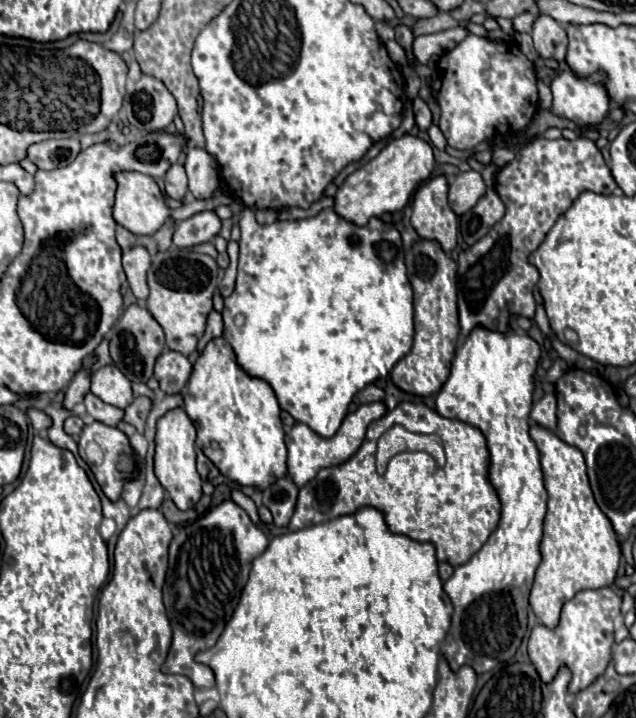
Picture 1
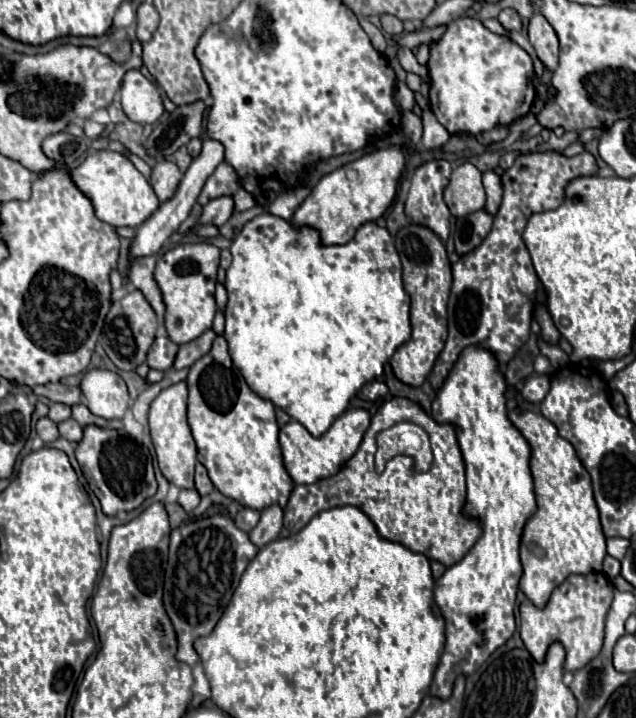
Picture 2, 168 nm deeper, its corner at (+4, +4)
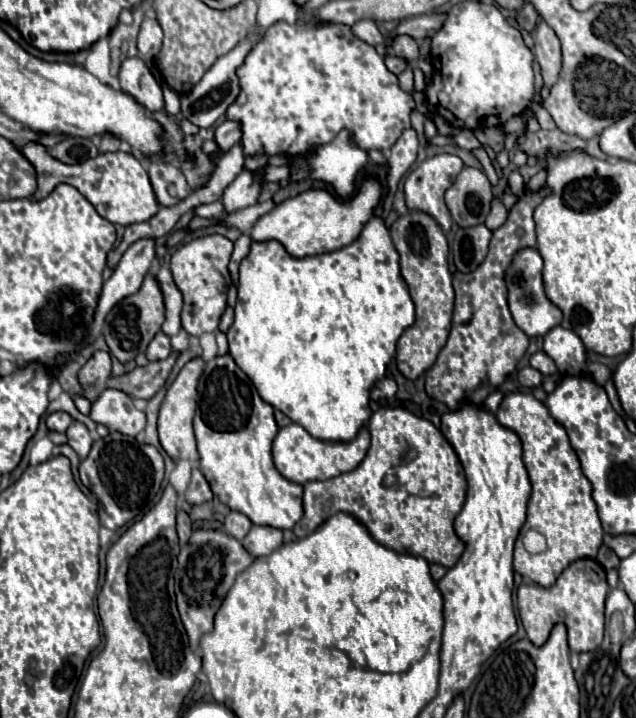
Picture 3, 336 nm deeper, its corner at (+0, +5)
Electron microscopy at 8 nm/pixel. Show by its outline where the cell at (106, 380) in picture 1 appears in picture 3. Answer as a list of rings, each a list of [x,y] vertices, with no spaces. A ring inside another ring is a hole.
[[[114,388],[100,392],[100,396],[92,402],[90,418],[98,424],[108,426],[110,430],[128,436],[136,436],[146,426],[144,412],[134,408],[132,398],[126,392]]]

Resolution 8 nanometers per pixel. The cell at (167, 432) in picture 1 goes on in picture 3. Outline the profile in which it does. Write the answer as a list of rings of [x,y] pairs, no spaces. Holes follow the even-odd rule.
[[[196,358],[190,360],[178,374],[178,378],[172,382],[172,386],[166,390],[166,396],[162,400],[160,406],[160,414],[158,414],[158,438],[162,448],[166,450],[166,454],[178,462],[178,460],[192,460],[196,462],[198,450],[196,450],[196,438],[192,432],[192,418],[194,418],[194,410],[196,410],[196,398],[198,398],[198,378],[200,378],[200,370],[204,368],[204,360]]]

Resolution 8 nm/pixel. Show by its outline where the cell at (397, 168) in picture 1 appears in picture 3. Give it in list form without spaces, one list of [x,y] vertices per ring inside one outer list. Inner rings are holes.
[[[374,176],[364,178],[356,194],[350,198],[338,198],[326,188],[312,188],[298,194],[296,198],[278,204],[272,212],[260,216],[252,228],[252,238],[258,242],[276,238],[296,258],[332,252],[348,246],[348,242],[354,242],[360,236],[364,224],[374,216],[374,208],[380,204],[380,200],[382,184]]]

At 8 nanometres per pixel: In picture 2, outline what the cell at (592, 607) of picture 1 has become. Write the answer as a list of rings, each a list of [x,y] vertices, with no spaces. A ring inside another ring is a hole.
[[[596,571],[588,575],[568,575],[568,579],[552,591],[550,601],[538,609],[532,603],[520,605],[520,637],[526,649],[536,661],[546,657],[546,649],[552,641],[560,641],[566,649],[566,671],[584,667],[602,649],[604,639],[604,615],[612,603],[614,587],[610,579]]]

